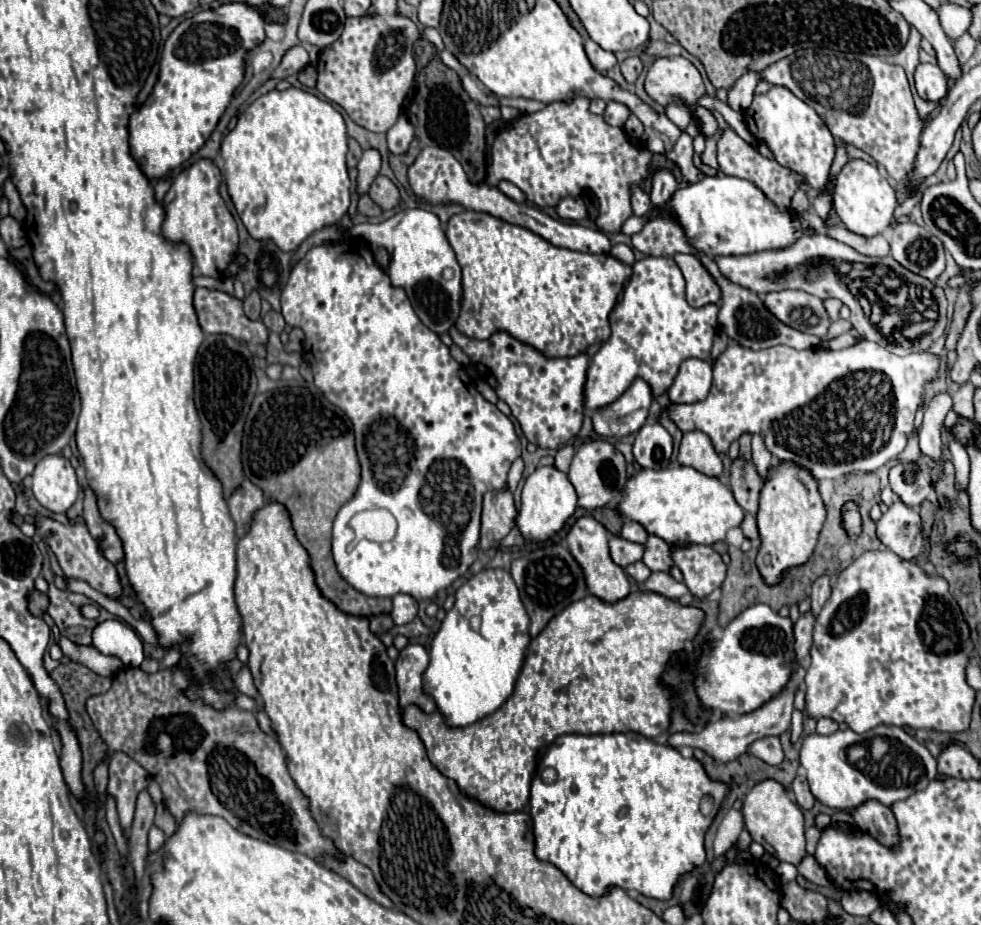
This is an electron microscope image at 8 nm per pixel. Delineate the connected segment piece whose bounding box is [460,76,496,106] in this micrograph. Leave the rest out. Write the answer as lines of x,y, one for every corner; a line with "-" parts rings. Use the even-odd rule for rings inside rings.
462,76
462,88
468,92
468,96
478,102
478,104
486,104
486,106
496,106
496,98
494,96
486,96
484,86
474,78
474,76

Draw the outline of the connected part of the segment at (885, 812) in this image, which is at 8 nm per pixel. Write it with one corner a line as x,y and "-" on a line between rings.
864,802
864,806
858,806
852,812
852,818
862,832
876,838
876,842
880,842
882,846
892,848
900,844
898,824
890,806
884,806
880,802

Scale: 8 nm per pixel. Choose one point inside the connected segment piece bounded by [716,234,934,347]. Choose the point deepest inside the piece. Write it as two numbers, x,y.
811,264

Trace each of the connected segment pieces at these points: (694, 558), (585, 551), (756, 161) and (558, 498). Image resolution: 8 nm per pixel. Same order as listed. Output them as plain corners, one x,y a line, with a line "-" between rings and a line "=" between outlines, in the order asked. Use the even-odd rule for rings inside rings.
670,546
674,564
684,574
684,584
698,598
710,596
726,578
726,564
712,546
=
582,516
572,524
572,528
566,534
566,546
572,552
572,556
580,562
580,566
584,570
584,576
586,576
586,582
588,582
588,592
590,594
596,594
598,598
602,598
606,602
616,602
620,598
626,598
632,592
628,576
610,558
608,530
594,516
=
726,128
724,134
722,134
722,138
720,138
720,142
718,142
718,166
728,176
744,178
744,180
756,184
766,194
766,198
776,204
776,208
780,212
788,212
790,200
792,200
794,192
804,182
802,174
796,174
790,168
780,166
776,160
764,158
756,148
752,148
748,142
744,142
732,128
=
538,466
526,480
522,490
522,508
516,518
516,526
520,528
522,536
528,540
546,540
556,534
564,522
576,510
576,490
568,480
568,474
558,470
556,466

